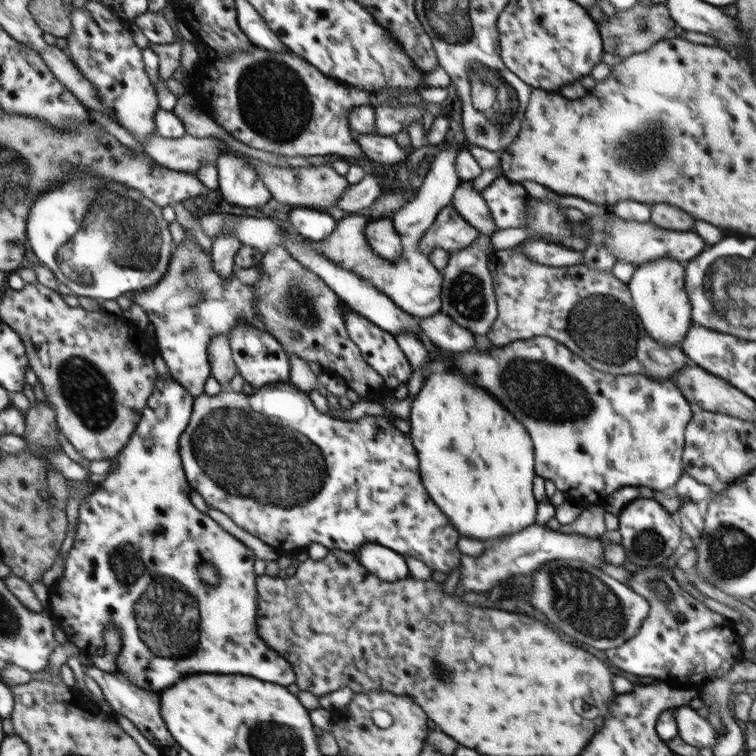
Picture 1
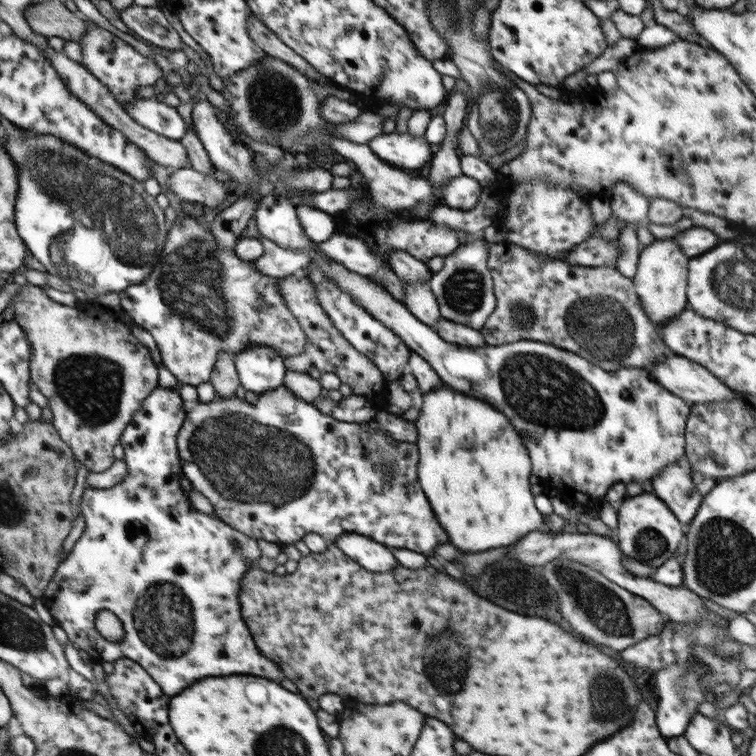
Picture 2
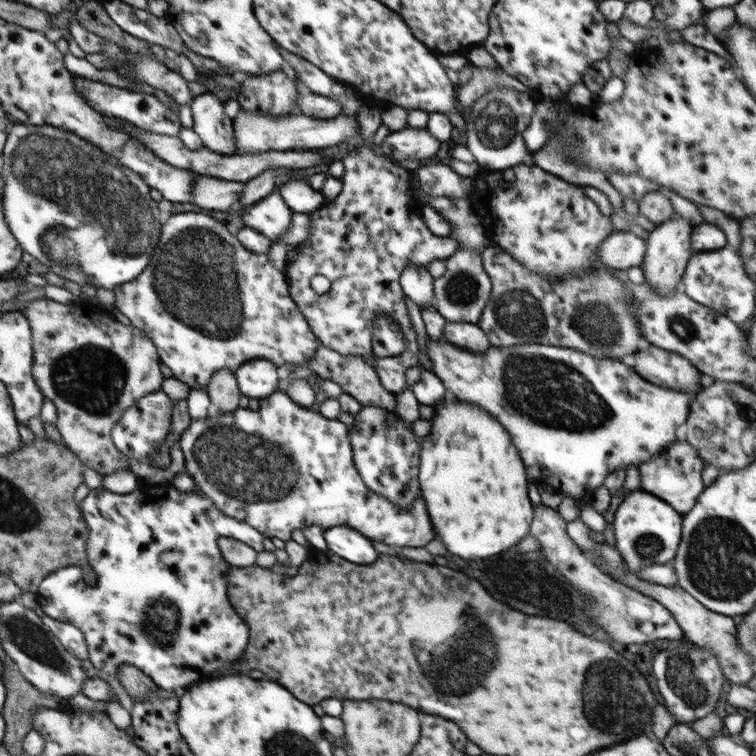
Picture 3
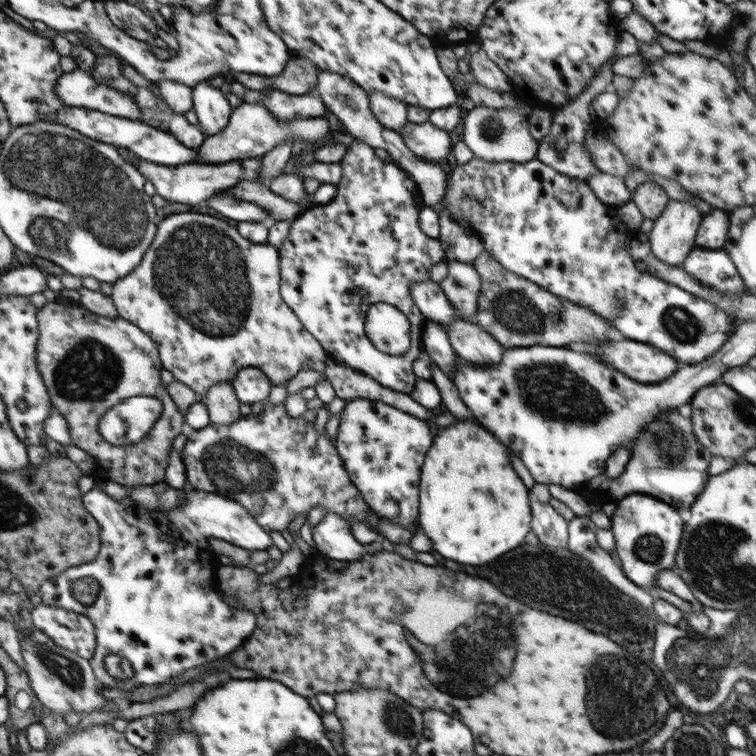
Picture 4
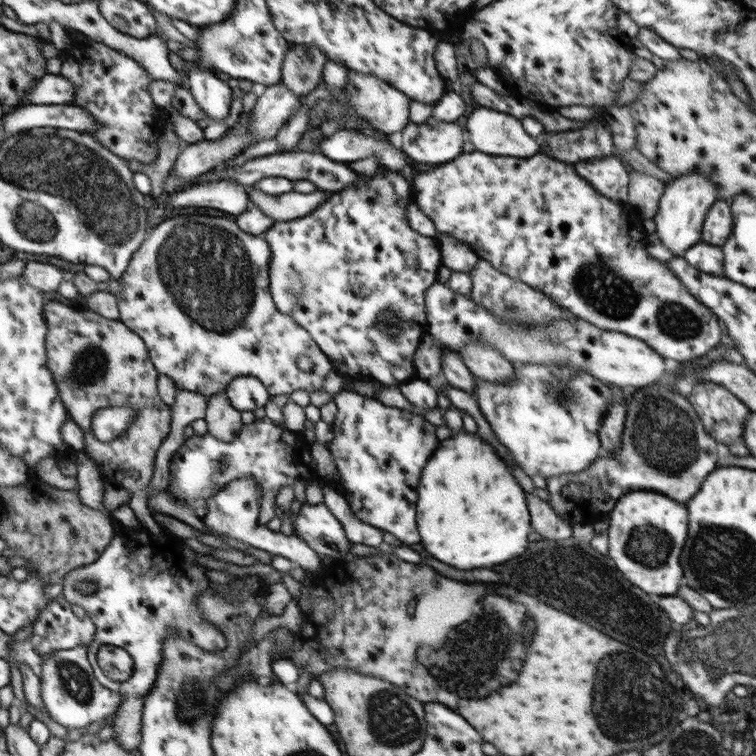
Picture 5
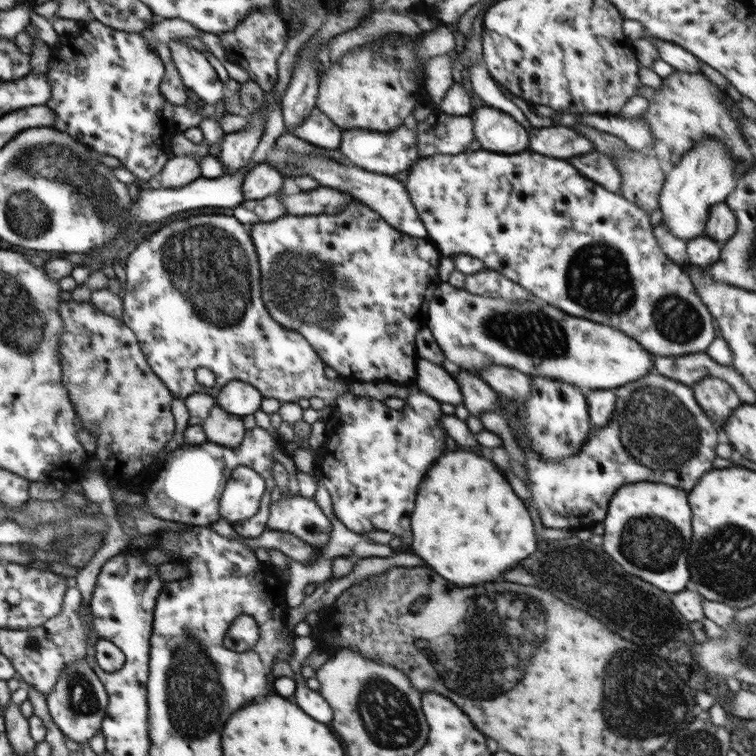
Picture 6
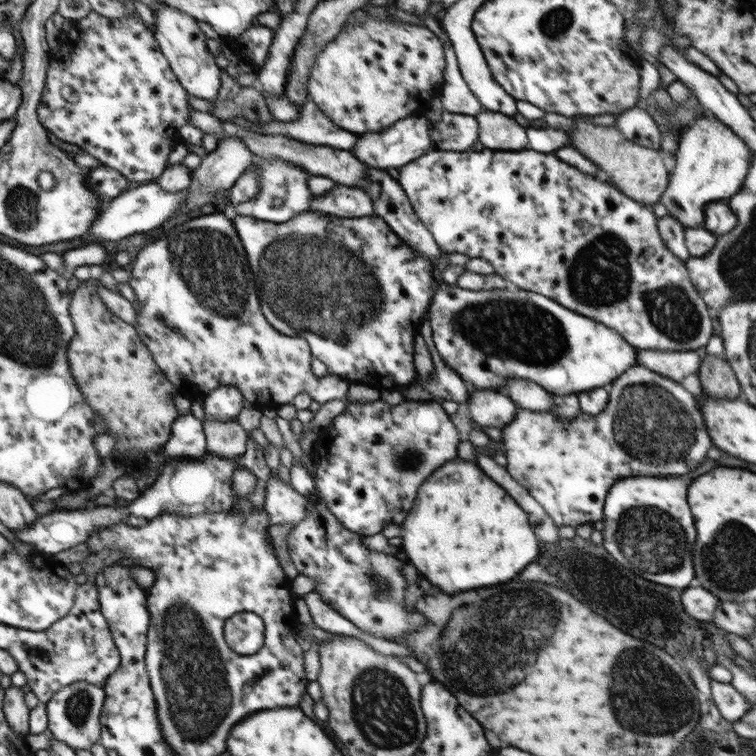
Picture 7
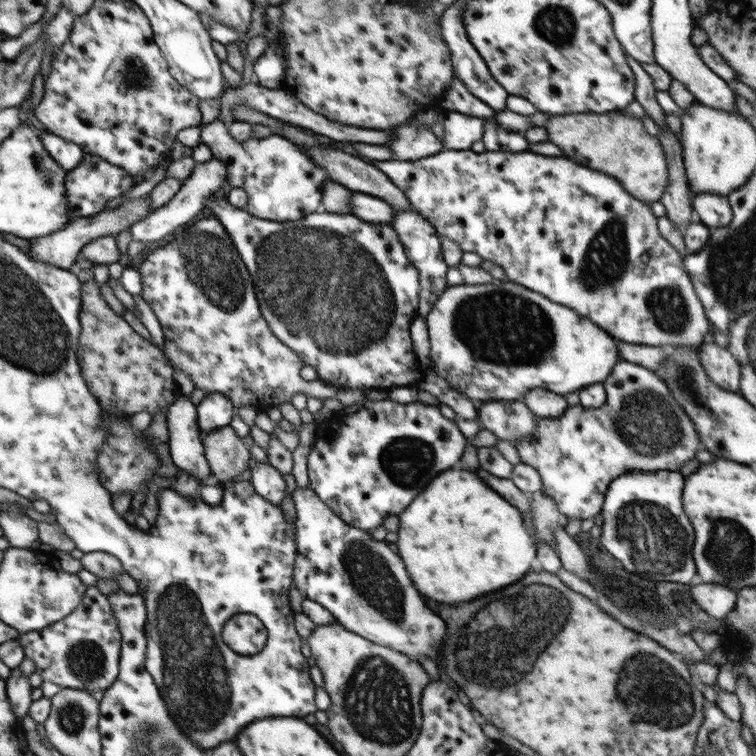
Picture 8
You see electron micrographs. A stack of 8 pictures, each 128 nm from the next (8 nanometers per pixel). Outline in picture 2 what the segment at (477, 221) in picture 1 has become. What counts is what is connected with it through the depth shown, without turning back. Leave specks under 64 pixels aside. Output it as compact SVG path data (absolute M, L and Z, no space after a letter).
M460 176L448 180L441 188L442 204L449 208L468 211L471 210L481 198L484 188L470 176Z

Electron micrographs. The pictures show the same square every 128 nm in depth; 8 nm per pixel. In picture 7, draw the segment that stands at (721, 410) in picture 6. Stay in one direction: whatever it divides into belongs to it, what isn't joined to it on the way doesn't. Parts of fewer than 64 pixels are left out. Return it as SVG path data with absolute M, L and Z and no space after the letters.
M702 353L702 363L698 370L702 392L716 399L739 398L741 386L734 369L724 357Z

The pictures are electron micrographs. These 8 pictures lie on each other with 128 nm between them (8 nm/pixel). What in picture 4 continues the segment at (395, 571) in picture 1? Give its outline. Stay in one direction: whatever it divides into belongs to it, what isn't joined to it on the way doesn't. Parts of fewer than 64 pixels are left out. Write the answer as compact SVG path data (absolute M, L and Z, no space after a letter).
M326 511L322 520L312 528L308 518L309 512L305 513L306 520L299 530L300 535L322 556L342 561L355 561L364 557L364 547L354 538L350 524L344 517Z

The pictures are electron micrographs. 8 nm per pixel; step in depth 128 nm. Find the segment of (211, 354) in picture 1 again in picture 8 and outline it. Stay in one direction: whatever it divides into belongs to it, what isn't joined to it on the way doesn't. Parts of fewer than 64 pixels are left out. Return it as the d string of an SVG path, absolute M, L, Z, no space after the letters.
M229 424L208 432L202 442L211 474L223 484L231 483L236 476L246 472L254 461L249 448Z

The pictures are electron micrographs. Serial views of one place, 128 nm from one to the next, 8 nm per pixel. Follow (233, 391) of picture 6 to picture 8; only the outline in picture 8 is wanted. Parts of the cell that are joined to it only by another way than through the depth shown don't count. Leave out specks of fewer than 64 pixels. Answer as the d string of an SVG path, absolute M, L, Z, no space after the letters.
M208 393L198 405L196 405L198 414L198 430L205 436L212 430L218 430L222 426L230 424L232 415L234 415L234 404L226 394Z

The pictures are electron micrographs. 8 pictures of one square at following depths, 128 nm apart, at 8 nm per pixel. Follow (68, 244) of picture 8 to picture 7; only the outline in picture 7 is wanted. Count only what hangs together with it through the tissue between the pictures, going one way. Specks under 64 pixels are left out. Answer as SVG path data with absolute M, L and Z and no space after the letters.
M155 181L146 186L128 189L121 196L101 206L101 212L92 221L87 234L79 239L119 241L132 238L133 235L139 233L152 231L160 227L174 212L177 212L185 200L187 200L187 189L178 193L166 193Z

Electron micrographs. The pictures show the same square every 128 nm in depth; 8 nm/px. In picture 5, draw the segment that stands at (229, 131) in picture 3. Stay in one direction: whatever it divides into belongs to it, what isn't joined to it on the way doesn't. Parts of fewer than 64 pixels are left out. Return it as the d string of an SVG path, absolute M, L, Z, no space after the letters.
M192 67L188 73L190 92L200 108L213 122L226 118L230 112L231 88L228 82L210 71L202 71L199 67Z

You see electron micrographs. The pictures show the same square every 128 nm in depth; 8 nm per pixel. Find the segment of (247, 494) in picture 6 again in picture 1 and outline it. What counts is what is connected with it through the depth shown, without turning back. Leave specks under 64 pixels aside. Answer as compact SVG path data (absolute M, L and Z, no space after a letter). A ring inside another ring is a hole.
M170 375L164 376L164 378L162 376L156 378L154 392L150 394L146 401L146 406L142 409L142 417L140 417L134 433L130 435L128 443L126 443L126 446L116 456L118 462L116 468L108 474L104 481L98 484L96 491L90 493L79 505L77 533L73 546L65 560L61 580L56 580L48 586L49 606L47 610L50 612L54 624L60 627L67 636L70 645L77 648L79 655L87 656L88 658L104 656L106 654L104 627L108 625L108 622L112 621L120 629L120 633L122 633L122 650L120 650L117 659L118 672L125 674L133 684L136 684L143 690L162 692L166 688L174 686L178 680L182 680L186 676L202 674L202 670L210 670L206 674L246 674L246 676L254 676L254 678L258 678L258 680L264 682L274 682L274 684L288 687L288 685L295 683L295 675L291 665L282 656L279 656L274 650L271 650L265 645L264 640L258 636L258 618L256 618L256 609L258 609L256 599L258 599L258 592L256 592L255 582L257 574L254 572L254 561L257 559L256 554L254 554L254 551L249 546L246 546L246 543L242 543L240 539L227 533L207 513L202 513L198 510L190 499L192 486L188 482L187 474L184 472L180 460L179 440L180 435L188 426L188 421L190 421L190 417L192 416L194 399L195 397ZM203 562L212 564L218 570L220 579L216 585L210 585L204 579L201 579L198 573L198 566Z

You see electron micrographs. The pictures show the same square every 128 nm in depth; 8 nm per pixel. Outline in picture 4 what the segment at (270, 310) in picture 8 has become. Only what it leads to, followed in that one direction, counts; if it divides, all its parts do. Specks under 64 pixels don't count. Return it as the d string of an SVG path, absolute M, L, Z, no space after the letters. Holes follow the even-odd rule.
M354 138L339 164L342 179L337 185L335 198L326 205L315 204L295 217L286 239L277 248L280 254L280 296L305 329L318 339L329 358L368 374L386 388L410 394L418 379L413 364L424 352L422 338L426 324L425 316L410 295L410 288L416 282L431 280L432 266L445 262L446 254L437 239L429 238L419 228L418 215L424 203L419 188L408 172L395 162L383 162L372 146L358 138ZM378 302L390 304L408 317L411 343L406 353L384 353L376 349L364 333L366 312Z

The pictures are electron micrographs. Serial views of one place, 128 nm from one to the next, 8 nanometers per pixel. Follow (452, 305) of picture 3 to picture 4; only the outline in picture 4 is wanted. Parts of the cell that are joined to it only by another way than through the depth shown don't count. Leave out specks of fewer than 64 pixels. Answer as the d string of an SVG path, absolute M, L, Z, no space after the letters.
M447 262L448 276L439 283L446 293L448 301L460 313L460 317L474 318L477 313L478 295L482 289L482 280L473 264Z

